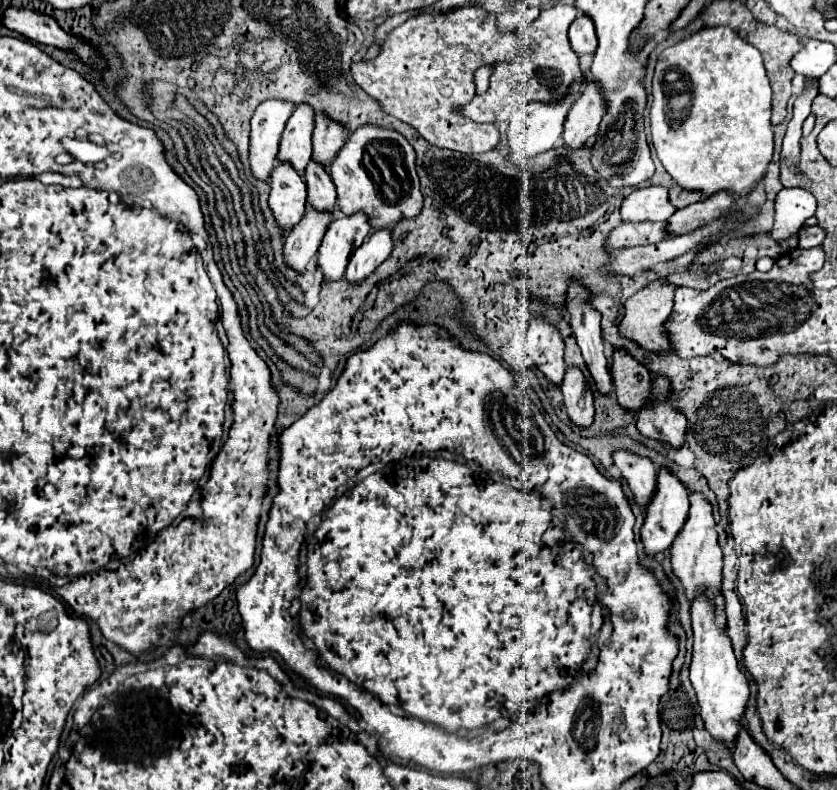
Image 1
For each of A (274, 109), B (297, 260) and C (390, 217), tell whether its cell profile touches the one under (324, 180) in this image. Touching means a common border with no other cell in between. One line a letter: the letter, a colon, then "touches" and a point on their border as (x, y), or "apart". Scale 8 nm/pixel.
A: apart
B: touches (321, 211)
C: touches (335, 189)

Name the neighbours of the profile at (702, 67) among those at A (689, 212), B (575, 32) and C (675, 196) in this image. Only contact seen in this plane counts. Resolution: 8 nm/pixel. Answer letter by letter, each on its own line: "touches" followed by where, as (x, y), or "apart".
A: touches (722, 191)
B: apart
C: touches (690, 191)

